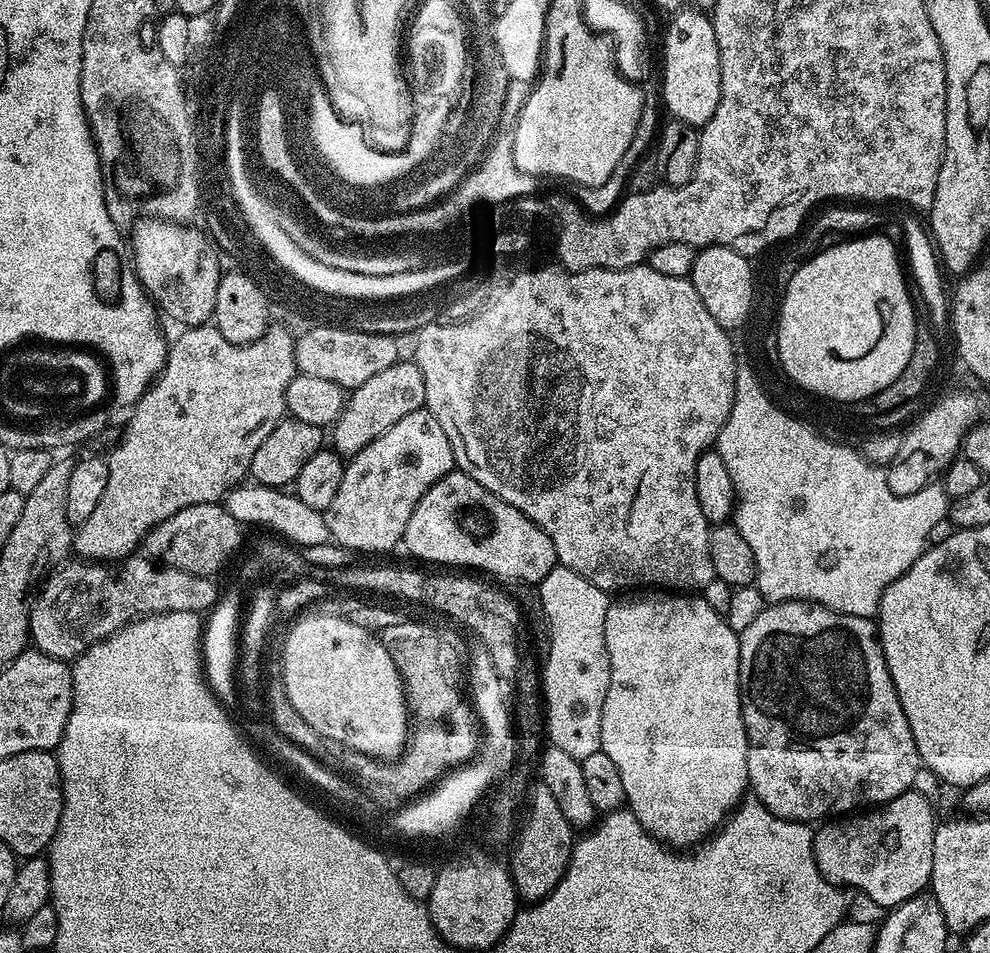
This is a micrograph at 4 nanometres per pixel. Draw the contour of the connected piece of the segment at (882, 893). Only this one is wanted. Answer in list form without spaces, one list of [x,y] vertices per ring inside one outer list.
[[[909,790],[891,800],[889,804],[821,823],[814,832],[814,858],[820,875],[836,887],[870,895],[887,910],[919,895],[931,883],[932,877],[934,834],[938,823],[938,815],[936,816],[932,808],[935,808],[933,801],[920,792]]]

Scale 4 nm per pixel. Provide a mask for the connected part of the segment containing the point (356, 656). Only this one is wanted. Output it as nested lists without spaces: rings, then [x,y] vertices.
[[[301,615],[301,620],[293,626],[288,632],[288,637],[284,640],[284,666],[282,673],[284,679],[283,695],[288,696],[288,704],[309,724],[308,728],[316,732],[319,736],[325,736],[327,739],[333,739],[334,742],[341,743],[342,746],[358,750],[366,754],[373,760],[394,760],[404,750],[408,743],[408,734],[410,731],[410,717],[408,714],[408,701],[405,699],[404,682],[400,677],[400,672],[395,662],[387,654],[386,648],[380,641],[379,635],[375,631],[369,631],[367,627],[355,625],[354,622],[344,619],[343,615],[336,616],[306,616]]]

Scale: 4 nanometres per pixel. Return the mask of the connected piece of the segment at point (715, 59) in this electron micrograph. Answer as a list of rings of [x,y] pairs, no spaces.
[[[685,8],[677,11],[664,36],[664,88],[662,104],[683,124],[702,126],[710,122],[720,101],[720,55],[714,26],[703,11]]]

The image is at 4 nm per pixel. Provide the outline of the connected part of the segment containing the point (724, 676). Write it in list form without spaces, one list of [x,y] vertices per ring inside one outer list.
[[[636,590],[631,594],[621,595],[613,602],[609,608],[605,607],[602,612],[602,639],[608,657],[610,658],[610,686],[606,694],[606,702],[602,702],[602,738],[600,739],[600,751],[605,752],[614,761],[614,765],[618,768],[622,778],[622,786],[624,786],[626,799],[626,807],[629,812],[634,813],[638,818],[638,822],[642,822],[645,832],[665,846],[671,846],[676,850],[684,850],[689,846],[695,846],[708,839],[723,825],[724,821],[736,811],[738,805],[745,799],[748,787],[748,739],[746,738],[746,726],[742,718],[742,710],[740,709],[740,637],[735,630],[728,625],[727,619],[723,615],[715,612],[714,606],[704,600],[700,594],[677,594],[672,590]]]

